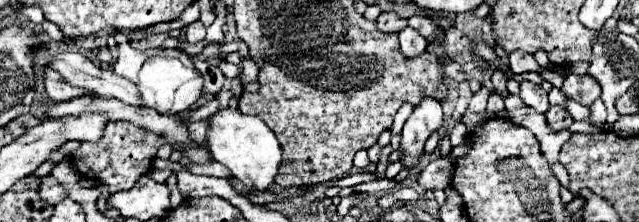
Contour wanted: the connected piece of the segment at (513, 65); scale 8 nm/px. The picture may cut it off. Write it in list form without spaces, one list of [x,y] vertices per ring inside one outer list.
[[[512,51],[508,53],[510,69],[512,73],[524,73],[524,71],[538,71],[540,65],[534,61],[534,57],[526,51]]]

